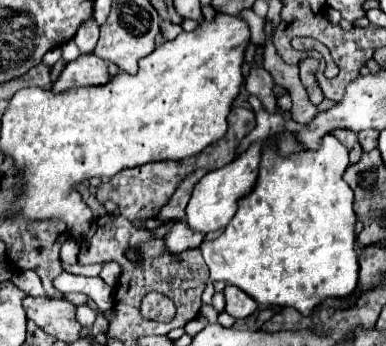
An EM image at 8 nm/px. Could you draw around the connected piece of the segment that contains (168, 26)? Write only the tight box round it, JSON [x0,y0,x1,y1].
[161,21,182,40]

